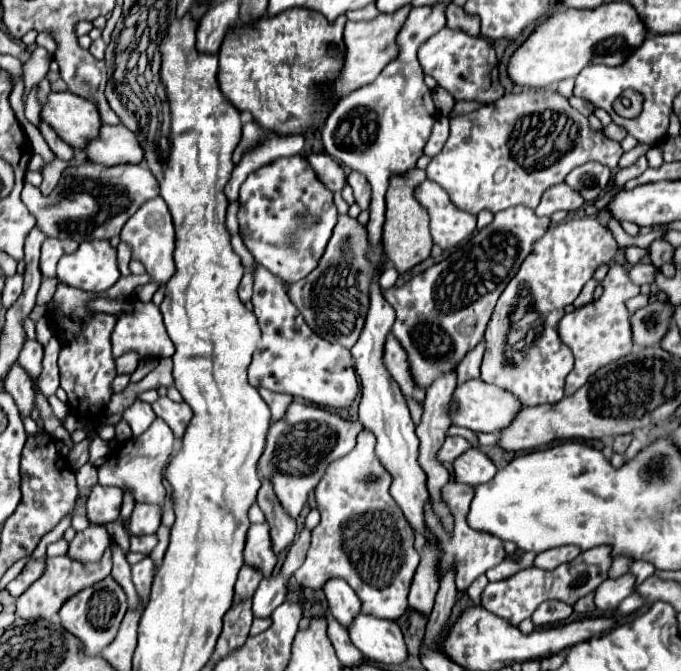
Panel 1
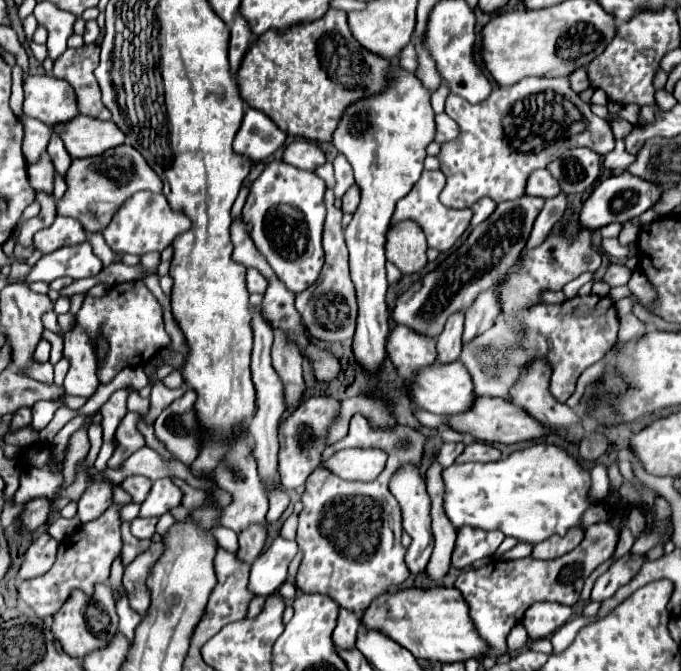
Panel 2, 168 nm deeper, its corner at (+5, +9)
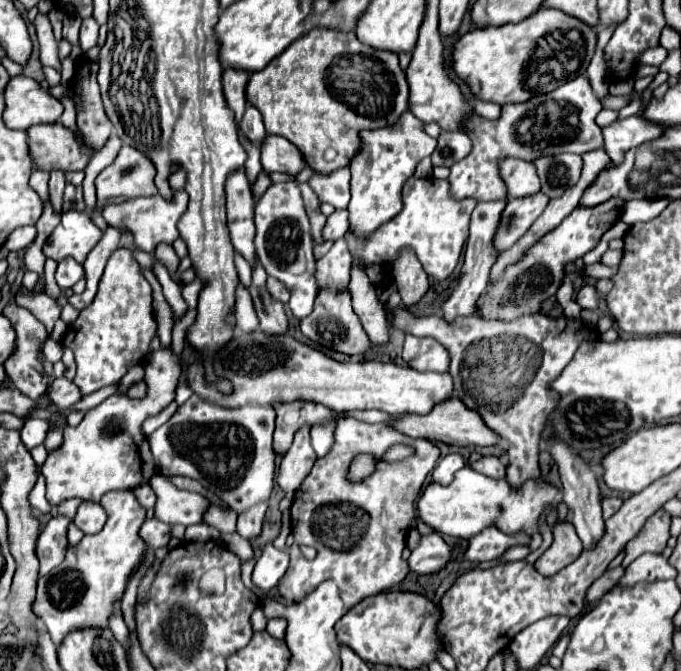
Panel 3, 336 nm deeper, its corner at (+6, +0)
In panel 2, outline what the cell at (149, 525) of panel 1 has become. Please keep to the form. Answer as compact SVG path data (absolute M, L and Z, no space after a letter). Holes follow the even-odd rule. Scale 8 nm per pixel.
M160 478L154 482L148 498L142 502L140 516L162 516L178 506L180 500L182 490L170 478Z

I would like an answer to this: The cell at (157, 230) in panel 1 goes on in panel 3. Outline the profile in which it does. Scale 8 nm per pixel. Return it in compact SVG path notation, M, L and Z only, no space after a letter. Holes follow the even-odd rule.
M177 191L171 201L165 201L161 195L147 197L147 199L131 199L131 201L123 201L123 203L105 207L101 215L111 227L119 229L121 235L129 233L133 237L133 245L135 245L137 251L145 251L145 253L153 255L157 245L161 245L161 243L171 245L179 237L177 221L187 211L187 203L189 203L187 193L185 191Z

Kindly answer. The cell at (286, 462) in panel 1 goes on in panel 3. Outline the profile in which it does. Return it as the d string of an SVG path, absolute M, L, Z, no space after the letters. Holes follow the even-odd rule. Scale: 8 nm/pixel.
M303 425L293 439L291 449L283 455L281 465L279 465L279 473L277 473L277 483L285 493L295 493L301 483L305 481L305 477L309 475L317 455L311 447L311 437L309 437L311 427Z

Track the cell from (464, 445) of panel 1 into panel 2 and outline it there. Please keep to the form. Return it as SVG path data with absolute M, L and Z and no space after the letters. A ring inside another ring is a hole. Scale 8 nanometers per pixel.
M444 444L442 448L440 448L440 454L438 454L438 462L442 464L442 468L448 468L448 466L452 466L454 464L454 460L460 456L460 452L464 450L464 444Z

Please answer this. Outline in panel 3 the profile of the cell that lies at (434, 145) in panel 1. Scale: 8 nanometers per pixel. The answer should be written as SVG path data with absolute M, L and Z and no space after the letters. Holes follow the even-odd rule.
M441 131L437 141L439 141L439 145L431 155L433 165L451 167L453 163L463 159L471 151L471 141L461 131Z

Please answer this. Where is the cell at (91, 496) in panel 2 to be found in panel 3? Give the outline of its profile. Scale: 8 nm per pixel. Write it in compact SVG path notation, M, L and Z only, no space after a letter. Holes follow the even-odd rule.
M83 501L77 509L77 515L73 519L73 523L83 531L83 533L97 533L103 529L107 519L107 513L103 509L101 503L95 501Z

